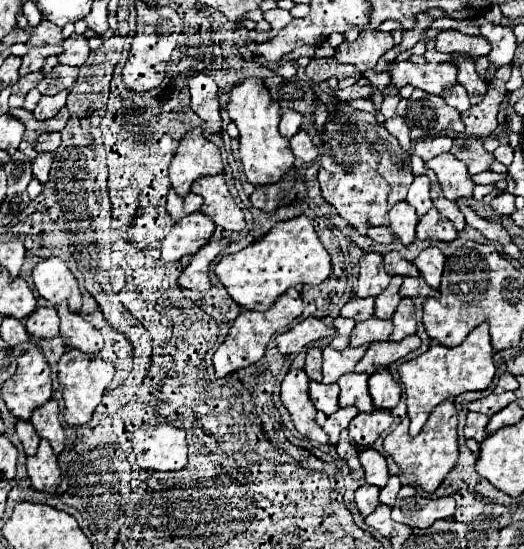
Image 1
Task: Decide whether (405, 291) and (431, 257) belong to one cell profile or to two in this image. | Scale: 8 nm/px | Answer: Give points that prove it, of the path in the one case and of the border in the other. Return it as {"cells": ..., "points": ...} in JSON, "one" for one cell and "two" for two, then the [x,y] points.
{"cells":"two","points":[[420,275],[422,275],[422,278],[424,278],[425,283],[428,284],[430,288],[433,288],[434,290],[439,289]]}

